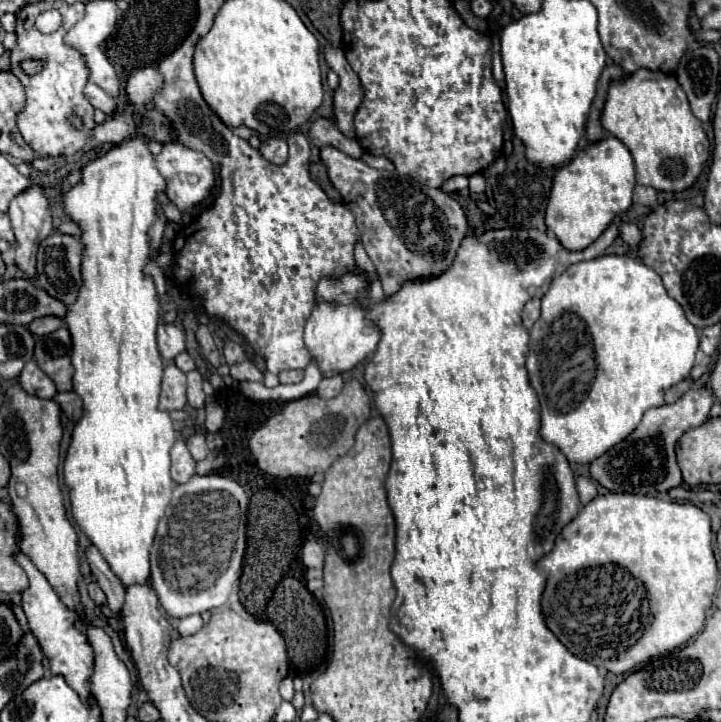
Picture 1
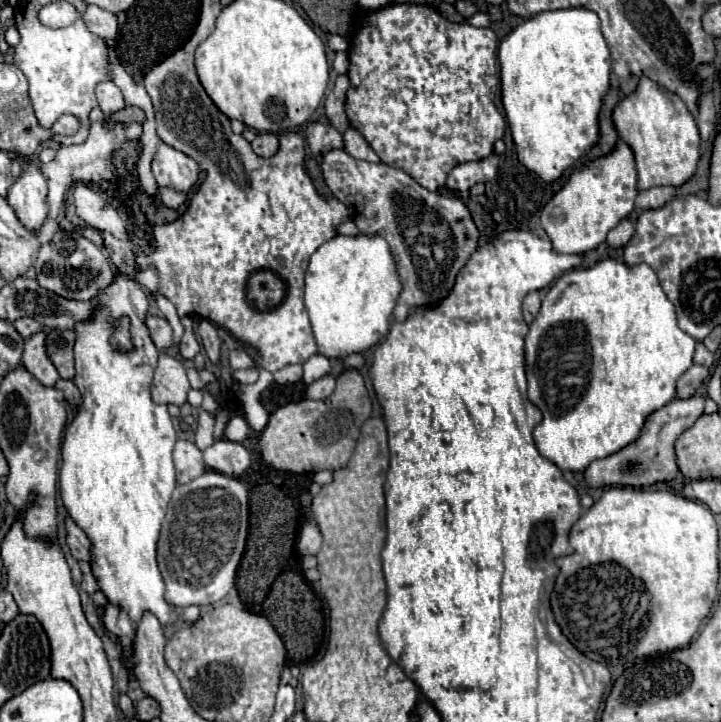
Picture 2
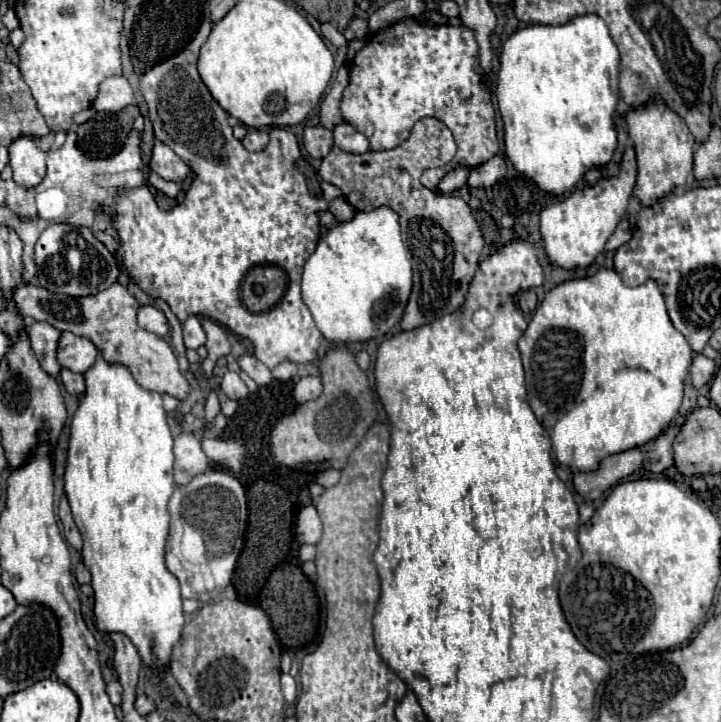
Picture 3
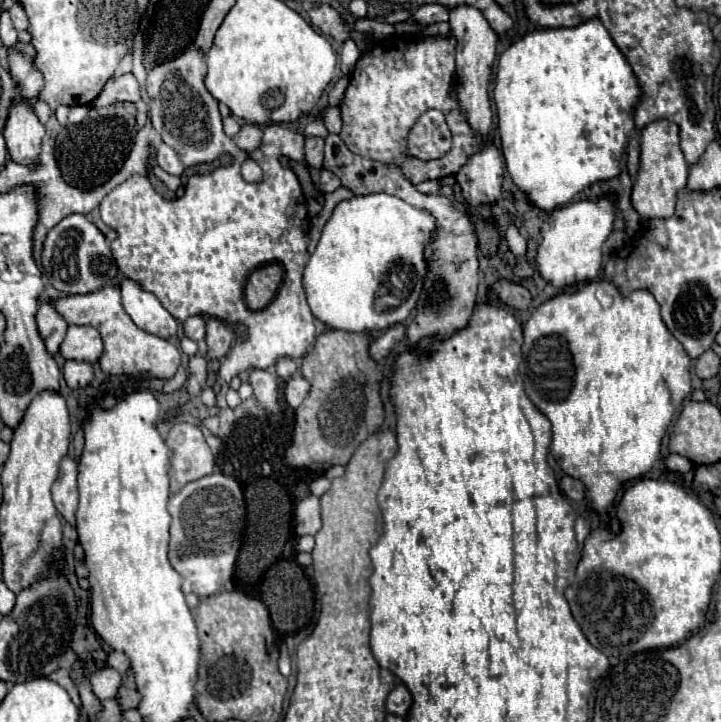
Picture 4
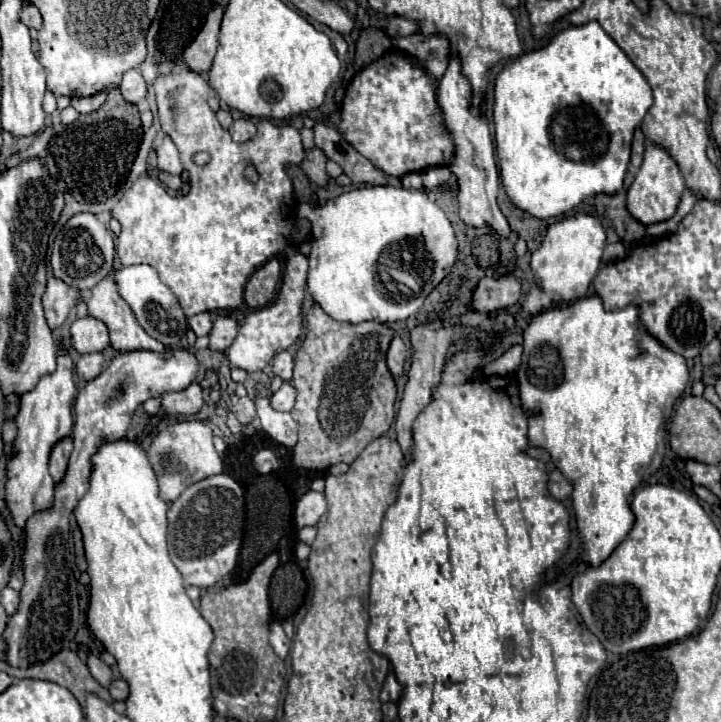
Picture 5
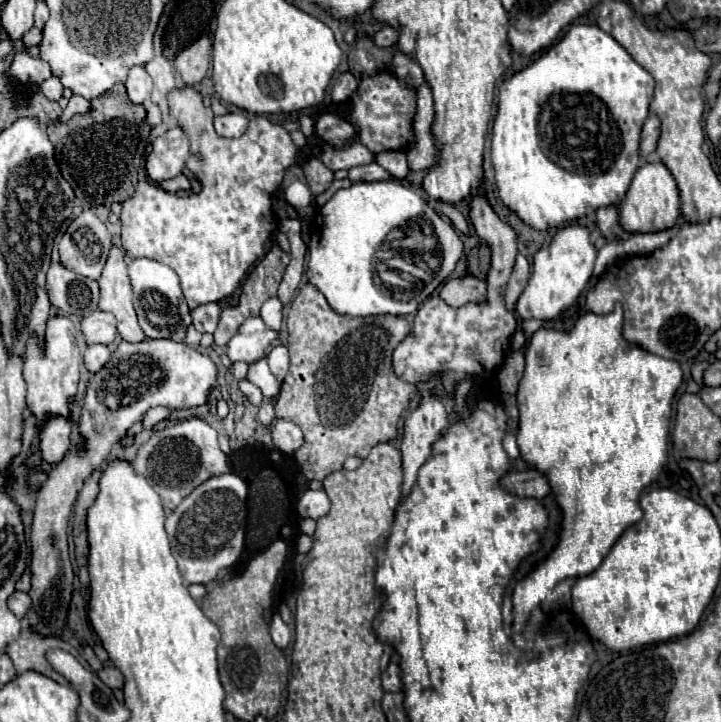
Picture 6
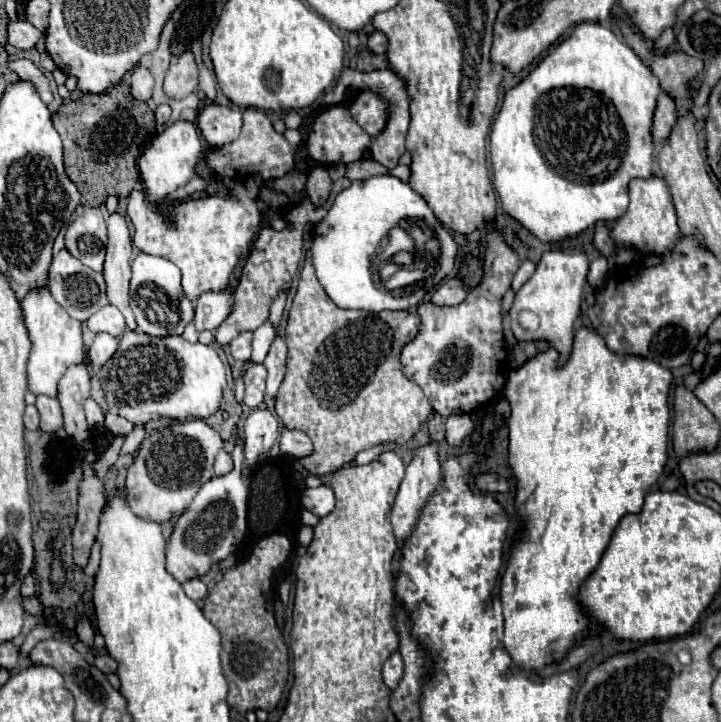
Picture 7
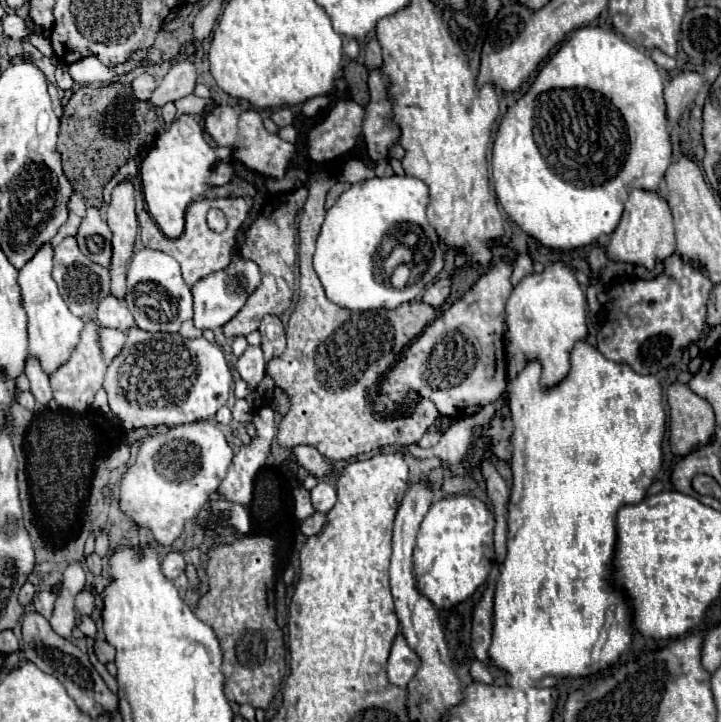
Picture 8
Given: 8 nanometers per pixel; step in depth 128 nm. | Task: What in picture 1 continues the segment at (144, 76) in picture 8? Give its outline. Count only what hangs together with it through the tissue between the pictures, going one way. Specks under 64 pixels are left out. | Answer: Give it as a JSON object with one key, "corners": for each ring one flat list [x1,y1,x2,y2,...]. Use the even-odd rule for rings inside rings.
{"corners":[[86,84,86,88,84,88,84,96,86,96,86,100,94,106,94,108,98,108,98,110,102,110,104,114,112,114,114,112,114,106,116,106,116,102,114,102,114,98,110,98,102,88,98,88,96,84]]}

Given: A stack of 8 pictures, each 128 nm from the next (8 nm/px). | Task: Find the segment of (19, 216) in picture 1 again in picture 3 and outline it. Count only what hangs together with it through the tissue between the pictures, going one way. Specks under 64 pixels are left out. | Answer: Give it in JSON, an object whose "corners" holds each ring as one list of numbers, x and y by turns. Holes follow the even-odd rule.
{"corners":[[22,136,8,146,10,166,14,180,22,188,36,188,46,176,46,154,38,148,38,142]]}

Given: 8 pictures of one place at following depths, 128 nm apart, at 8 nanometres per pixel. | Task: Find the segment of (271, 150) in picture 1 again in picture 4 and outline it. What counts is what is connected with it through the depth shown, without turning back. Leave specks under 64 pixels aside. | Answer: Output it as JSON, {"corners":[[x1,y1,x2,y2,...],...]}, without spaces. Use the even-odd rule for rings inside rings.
{"corners":[[244,124,242,130,238,132,238,136,234,138,234,142,236,142,238,148,242,148,246,152,252,152,262,142,262,128,256,126,256,124]]}

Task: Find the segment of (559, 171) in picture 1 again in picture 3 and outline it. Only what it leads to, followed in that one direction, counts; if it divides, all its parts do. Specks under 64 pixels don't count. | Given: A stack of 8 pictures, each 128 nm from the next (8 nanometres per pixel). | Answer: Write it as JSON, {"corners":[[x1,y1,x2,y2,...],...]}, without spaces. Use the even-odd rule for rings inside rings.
{"corners":[[626,146,620,172,614,178,602,178,594,186,574,190,562,202,556,202,540,212,540,234,548,260,562,268,586,268,604,250,606,240,616,230,616,224,628,210,628,202,636,184,634,148]]}

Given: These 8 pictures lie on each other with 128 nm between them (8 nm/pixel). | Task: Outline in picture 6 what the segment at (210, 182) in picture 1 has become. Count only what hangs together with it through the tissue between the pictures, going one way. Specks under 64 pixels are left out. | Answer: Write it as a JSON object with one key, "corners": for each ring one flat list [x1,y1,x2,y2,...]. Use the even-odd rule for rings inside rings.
{"corners":[[172,128,152,142,152,152,146,158,146,170,152,182,160,184,182,172,184,160,190,156,188,138,180,128]]}

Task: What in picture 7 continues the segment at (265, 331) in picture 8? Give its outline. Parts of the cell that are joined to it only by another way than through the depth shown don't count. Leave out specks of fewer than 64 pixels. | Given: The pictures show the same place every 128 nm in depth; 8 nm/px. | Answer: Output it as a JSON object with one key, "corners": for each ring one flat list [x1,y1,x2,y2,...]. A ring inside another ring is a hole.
{"corners":[[280,290,278,298,276,298,276,300,272,302,272,306,270,306,270,322,272,322,274,326,278,326,278,322,280,322,280,316,282,316,284,304,286,304,286,296,288,296,288,292,286,292,286,290],[276,336,276,340,270,346,270,352,264,360,264,366,268,370,268,382,266,382,266,396,274,398,278,392,278,386,282,384,282,378,286,374,286,358,288,358,288,350,286,344,280,336]]}

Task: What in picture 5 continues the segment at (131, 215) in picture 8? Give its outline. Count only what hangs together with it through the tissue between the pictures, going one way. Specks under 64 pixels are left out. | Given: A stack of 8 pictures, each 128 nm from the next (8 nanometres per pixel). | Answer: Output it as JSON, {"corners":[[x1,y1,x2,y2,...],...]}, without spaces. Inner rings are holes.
{"corners":[[112,276,104,278,102,282,98,282,92,290,90,290,90,298,86,300,88,306,88,316,100,320,106,324,108,332,110,332,110,346,116,352,132,352,132,350,150,350,150,352,166,352,168,348,164,344,160,344,158,340,154,340,152,336,148,336,144,332,144,328,136,322,130,306,118,296,116,292,116,284,112,280]]}

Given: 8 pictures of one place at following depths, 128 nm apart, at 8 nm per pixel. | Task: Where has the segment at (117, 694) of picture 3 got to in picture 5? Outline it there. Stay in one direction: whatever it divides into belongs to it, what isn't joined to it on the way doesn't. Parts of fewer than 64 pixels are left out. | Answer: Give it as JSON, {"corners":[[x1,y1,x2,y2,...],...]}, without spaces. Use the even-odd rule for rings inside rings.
{"corners":[[90,656,90,658,88,658,88,668,90,668,90,674,98,680,98,684,100,684,102,688,108,688,108,686,112,684,114,672,112,672,110,666,106,666,100,658]]}

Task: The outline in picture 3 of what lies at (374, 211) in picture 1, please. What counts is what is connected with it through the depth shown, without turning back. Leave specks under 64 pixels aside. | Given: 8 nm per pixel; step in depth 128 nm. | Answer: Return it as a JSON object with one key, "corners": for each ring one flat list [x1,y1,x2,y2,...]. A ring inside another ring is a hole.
{"corners":[[422,118,414,124,410,138,386,152,348,154,332,148,320,164,320,178,342,190,342,196,356,212,372,212,380,206,392,208,400,216,400,234,408,248,412,264,412,292,400,320,402,330,428,324,454,312,468,290,468,282,478,270,478,258,484,248,482,232,462,198,436,196,420,184,420,176,430,166,444,166,456,154,452,132,436,118],[430,232,430,234,428,234],[446,258,446,260,444,260]]}

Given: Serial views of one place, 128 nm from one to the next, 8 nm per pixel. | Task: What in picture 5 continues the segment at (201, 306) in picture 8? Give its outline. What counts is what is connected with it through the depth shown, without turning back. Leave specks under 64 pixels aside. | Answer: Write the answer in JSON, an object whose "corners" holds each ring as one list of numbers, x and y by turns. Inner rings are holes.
{"corners":[[202,312,202,314,196,314,196,316,188,318,188,326,194,330,196,336,206,336,212,330,210,314,208,312]]}

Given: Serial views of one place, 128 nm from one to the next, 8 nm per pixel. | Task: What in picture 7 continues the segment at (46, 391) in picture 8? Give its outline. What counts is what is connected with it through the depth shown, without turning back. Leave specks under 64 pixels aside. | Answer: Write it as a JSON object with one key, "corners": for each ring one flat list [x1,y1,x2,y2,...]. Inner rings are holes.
{"corners":[[38,396,36,408,40,412,40,428,44,428,44,432,60,432,62,430,64,422,62,422,60,404,58,404,56,398]]}

